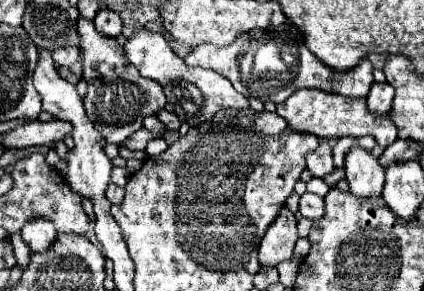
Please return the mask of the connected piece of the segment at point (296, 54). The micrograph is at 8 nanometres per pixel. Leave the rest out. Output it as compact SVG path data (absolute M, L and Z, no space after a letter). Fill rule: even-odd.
M285 24L279 30L251 30L249 34L241 34L241 38L234 40L229 46L213 46L213 44L199 44L193 48L193 52L185 58L185 62L189 66L201 66L201 68L209 68L219 72L221 76L225 76L237 92L241 92L243 96L255 96L261 98L263 102L273 100L275 104L285 102L285 98L289 98L295 90L299 88L319 88L325 92L337 92L349 98L359 98L359 96L367 96L371 84L373 84L373 66L367 58L363 58L353 70L347 72L335 72L329 70L307 46L305 40L301 36L301 32L297 32L297 28L293 24ZM267 42L271 42L277 52L275 52L275 60L277 64L267 68L267 72L263 74L253 74L255 70L255 54L259 48L263 48ZM231 52L235 52L235 56L231 56ZM283 52L283 58L279 58ZM235 60L235 64L233 64Z

